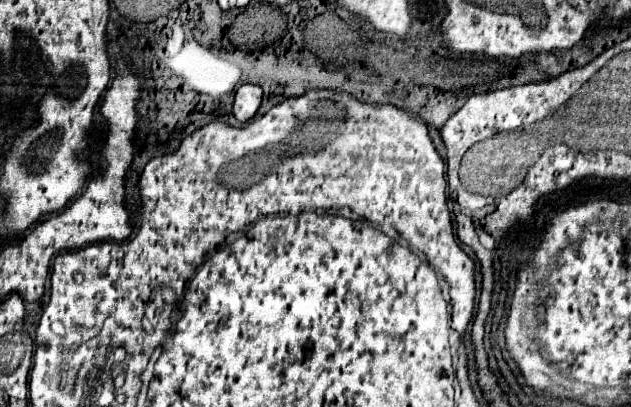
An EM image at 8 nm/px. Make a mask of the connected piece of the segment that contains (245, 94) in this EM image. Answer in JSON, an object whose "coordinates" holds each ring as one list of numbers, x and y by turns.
{"coordinates":[[243,84,239,86,237,94,235,94,235,106,233,106,233,114,239,122,247,122,255,116,255,112,259,110,263,98,263,90,257,84]]}

